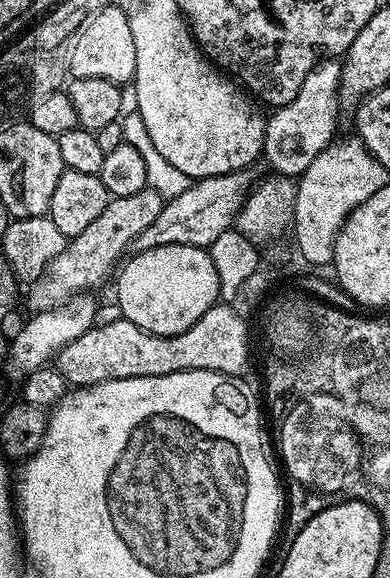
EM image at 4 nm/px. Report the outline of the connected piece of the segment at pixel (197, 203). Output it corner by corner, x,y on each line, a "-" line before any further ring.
253,168
239,169
224,176
208,176
195,180
181,195
169,198
154,223
150,223
138,238
132,241
134,253
152,250
156,246
198,246
208,248
222,232
235,224
235,217
251,192
256,178

